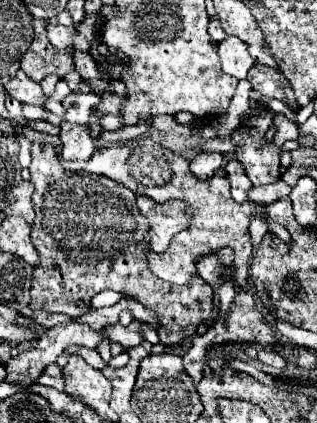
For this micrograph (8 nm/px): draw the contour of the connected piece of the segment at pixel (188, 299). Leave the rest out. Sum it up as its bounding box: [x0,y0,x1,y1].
[30,143,214,345]

